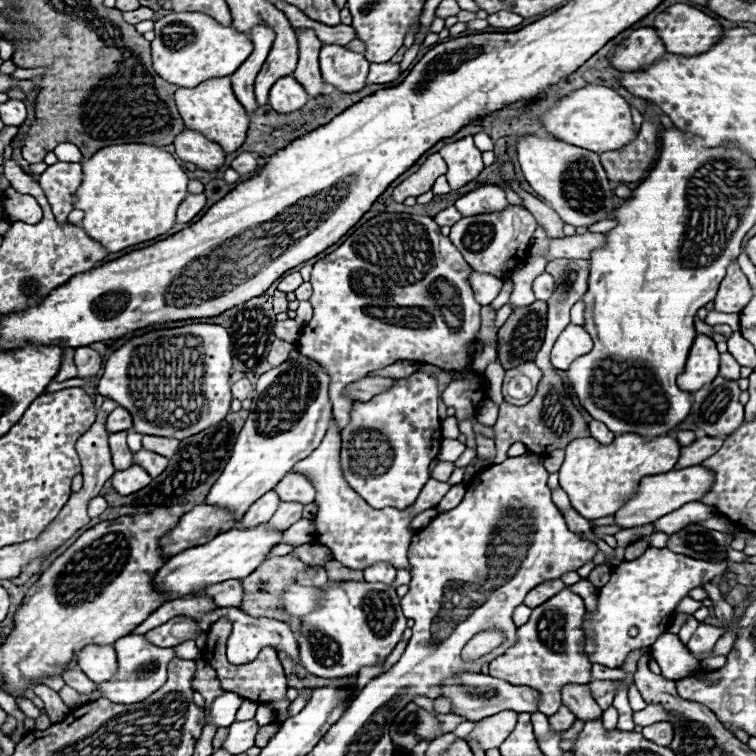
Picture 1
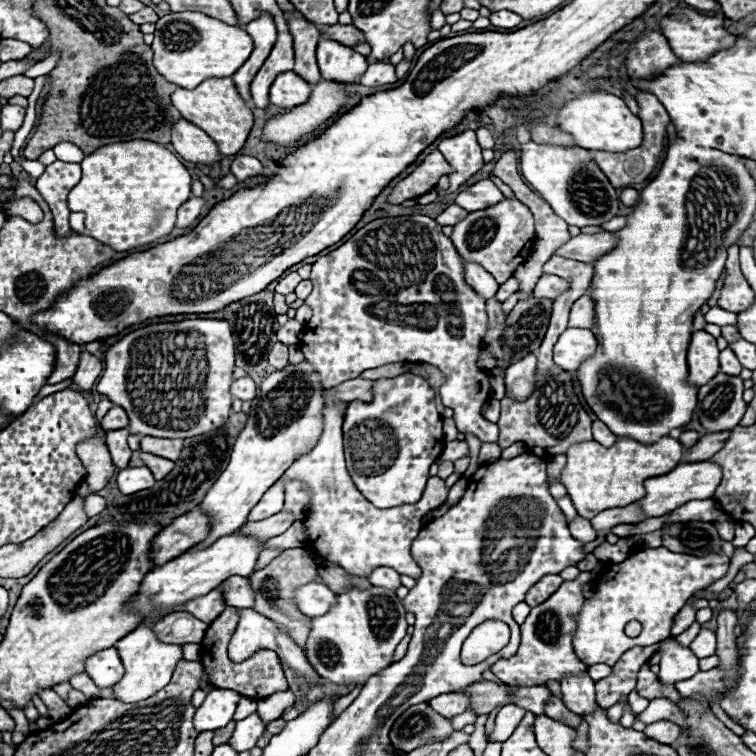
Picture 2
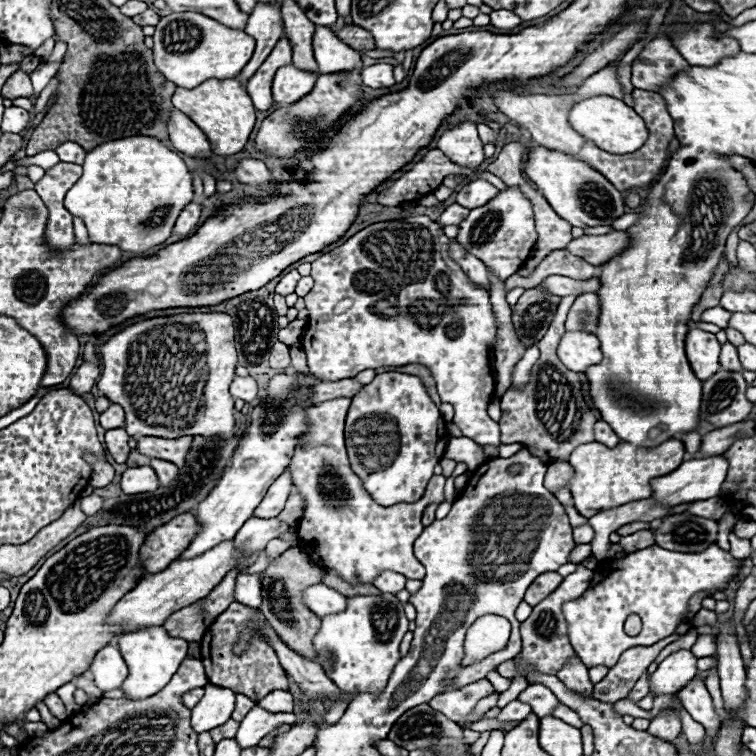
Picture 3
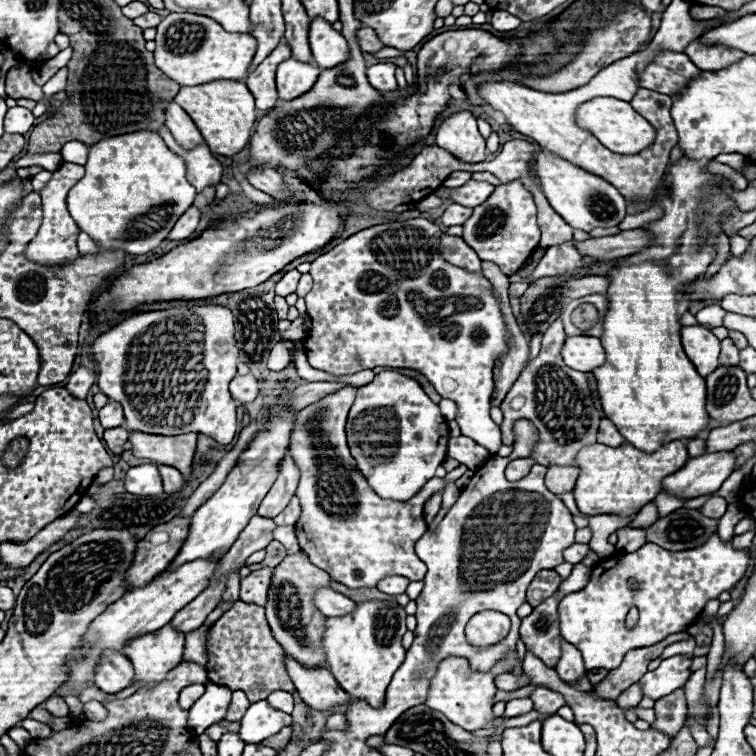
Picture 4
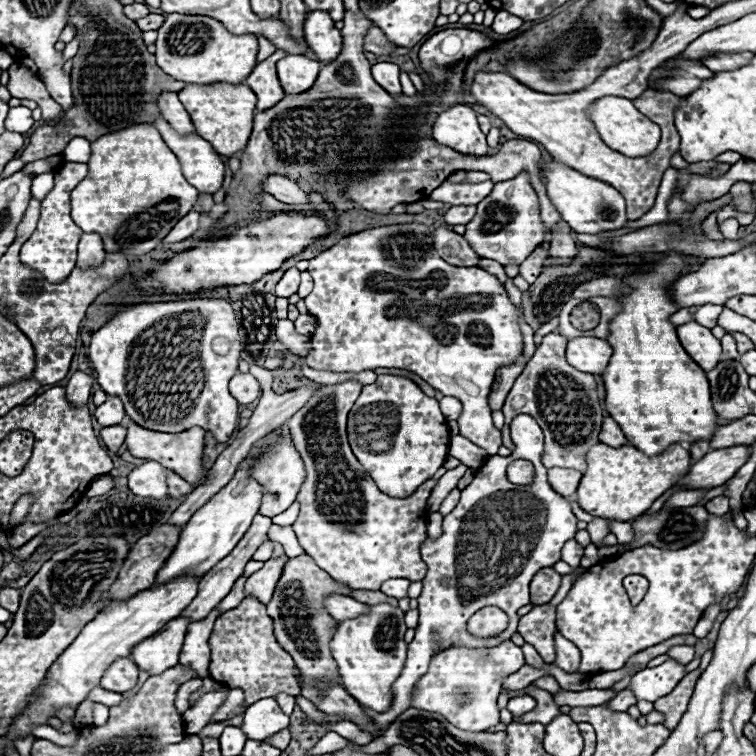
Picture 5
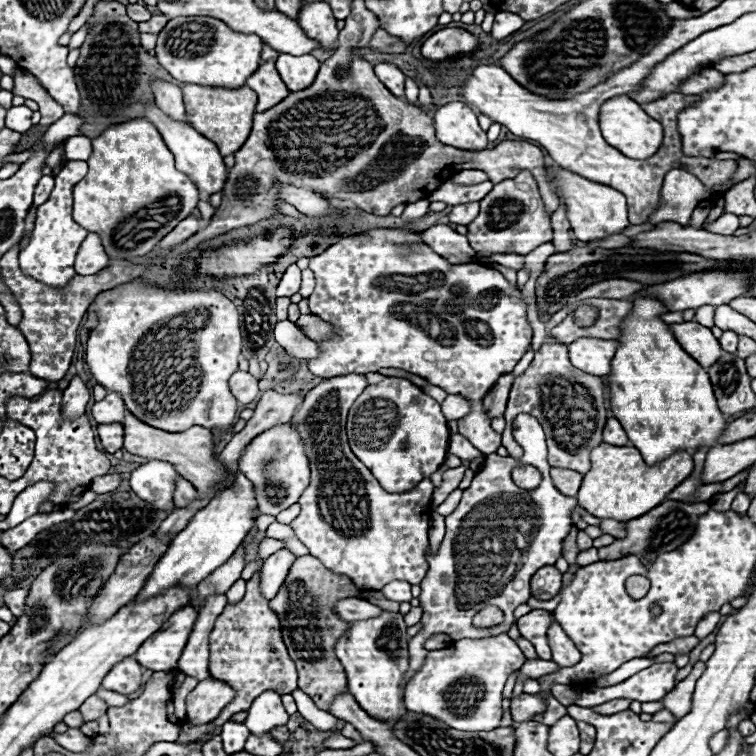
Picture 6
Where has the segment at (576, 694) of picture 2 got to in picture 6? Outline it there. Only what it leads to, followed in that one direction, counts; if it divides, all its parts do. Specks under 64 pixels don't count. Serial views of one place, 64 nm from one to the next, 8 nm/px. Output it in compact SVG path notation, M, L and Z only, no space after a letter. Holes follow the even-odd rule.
M552 622L550 630L548 630L548 642L550 642L550 648L552 648L552 660L558 666L564 668L564 666L574 666L576 662L580 662L578 648L564 634L564 630L560 628L558 622Z

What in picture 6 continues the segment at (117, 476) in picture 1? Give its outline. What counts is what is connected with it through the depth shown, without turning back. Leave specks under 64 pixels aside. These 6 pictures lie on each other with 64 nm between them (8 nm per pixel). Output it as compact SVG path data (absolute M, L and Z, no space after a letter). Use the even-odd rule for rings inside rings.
M150 460L138 466L130 476L130 488L146 502L160 510L172 510L172 488L178 478L176 470L168 462Z

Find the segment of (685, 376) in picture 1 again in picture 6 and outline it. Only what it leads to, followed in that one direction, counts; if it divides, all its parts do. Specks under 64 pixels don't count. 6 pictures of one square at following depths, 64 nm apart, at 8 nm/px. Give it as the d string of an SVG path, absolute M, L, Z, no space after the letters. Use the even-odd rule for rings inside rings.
M682 322L670 326L678 344L704 368L712 366L716 358L720 358L722 350L710 328L700 326L698 322Z

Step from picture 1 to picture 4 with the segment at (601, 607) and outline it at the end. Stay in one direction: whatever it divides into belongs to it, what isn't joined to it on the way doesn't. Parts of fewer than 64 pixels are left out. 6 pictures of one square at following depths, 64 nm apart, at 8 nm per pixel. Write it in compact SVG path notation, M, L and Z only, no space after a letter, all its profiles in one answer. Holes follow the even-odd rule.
M718 534L710 536L704 546L680 552L670 552L648 542L636 552L598 562L584 590L560 600L560 632L582 652L586 670L614 670L628 650L652 646L670 634L688 630L708 600L734 588L744 576L748 560L750 550L734 550L732 542L722 544ZM630 580L640 582L640 588L632 590ZM632 606L640 610L640 620L634 630L626 630L624 620Z

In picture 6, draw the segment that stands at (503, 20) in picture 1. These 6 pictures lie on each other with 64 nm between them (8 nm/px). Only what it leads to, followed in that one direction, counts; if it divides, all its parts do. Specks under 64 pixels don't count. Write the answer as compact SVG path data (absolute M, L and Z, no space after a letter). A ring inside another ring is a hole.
M498 12L496 14L496 20L494 20L494 26L492 26L492 36L496 40L502 40L506 36L510 36L512 32L520 30L524 24L524 20L518 16L518 14L512 14L512 12Z

